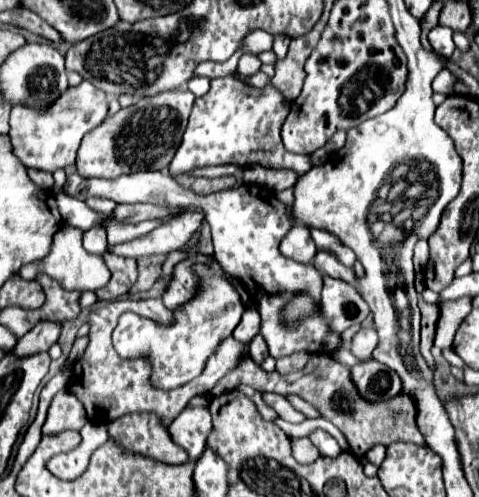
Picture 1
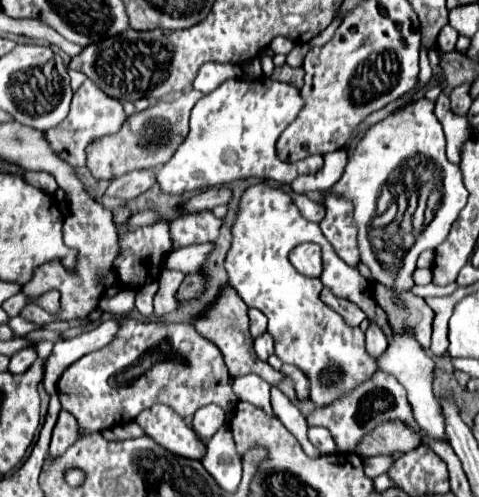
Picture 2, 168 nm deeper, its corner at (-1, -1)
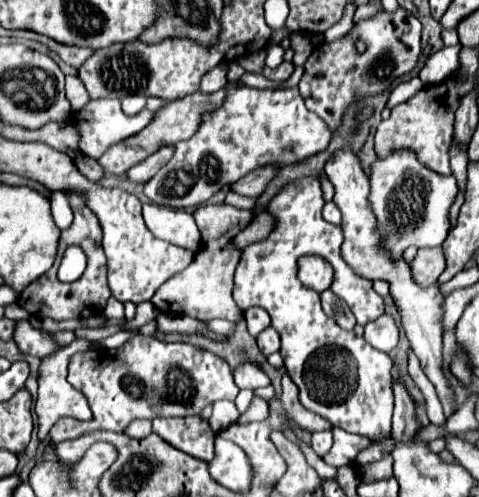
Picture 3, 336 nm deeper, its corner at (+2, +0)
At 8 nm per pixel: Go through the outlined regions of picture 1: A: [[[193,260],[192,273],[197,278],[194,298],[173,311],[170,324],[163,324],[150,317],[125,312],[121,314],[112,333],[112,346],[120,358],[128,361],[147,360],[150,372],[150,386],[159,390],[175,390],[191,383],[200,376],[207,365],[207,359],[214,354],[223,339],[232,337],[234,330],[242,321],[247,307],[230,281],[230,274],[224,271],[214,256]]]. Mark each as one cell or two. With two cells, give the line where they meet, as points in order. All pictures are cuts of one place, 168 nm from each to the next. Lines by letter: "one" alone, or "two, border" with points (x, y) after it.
A: one

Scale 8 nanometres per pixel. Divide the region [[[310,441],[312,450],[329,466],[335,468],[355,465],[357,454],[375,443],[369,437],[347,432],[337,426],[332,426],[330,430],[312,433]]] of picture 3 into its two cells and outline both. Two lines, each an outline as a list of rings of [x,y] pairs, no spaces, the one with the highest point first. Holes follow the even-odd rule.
[[[332,426],[330,432],[333,435],[333,445],[322,458],[329,466],[335,466],[335,468],[349,464],[355,465],[357,454],[375,443],[369,437],[347,432],[337,426]]]
[[[321,430],[312,433],[310,441],[312,450],[317,453],[317,455],[322,457],[333,445],[333,435],[330,430]]]

